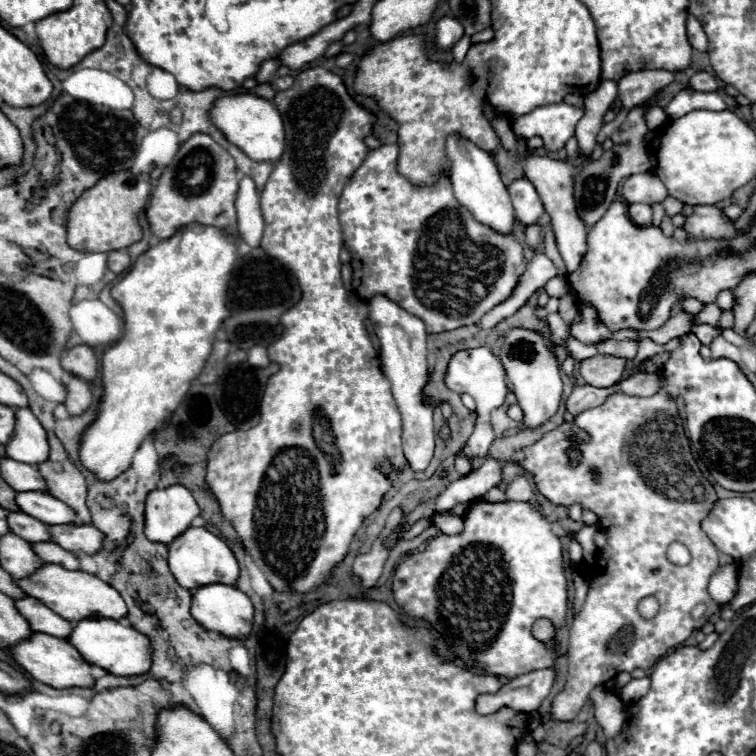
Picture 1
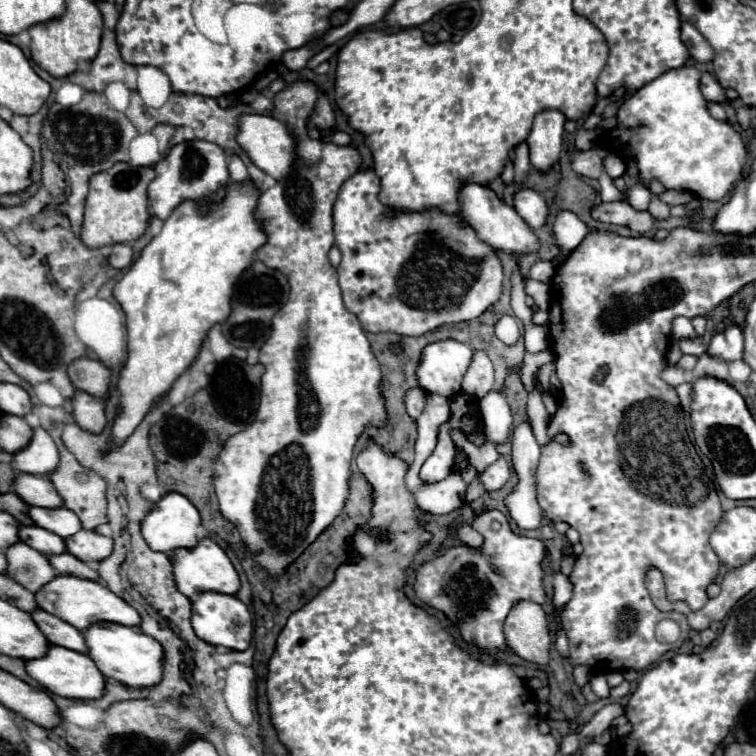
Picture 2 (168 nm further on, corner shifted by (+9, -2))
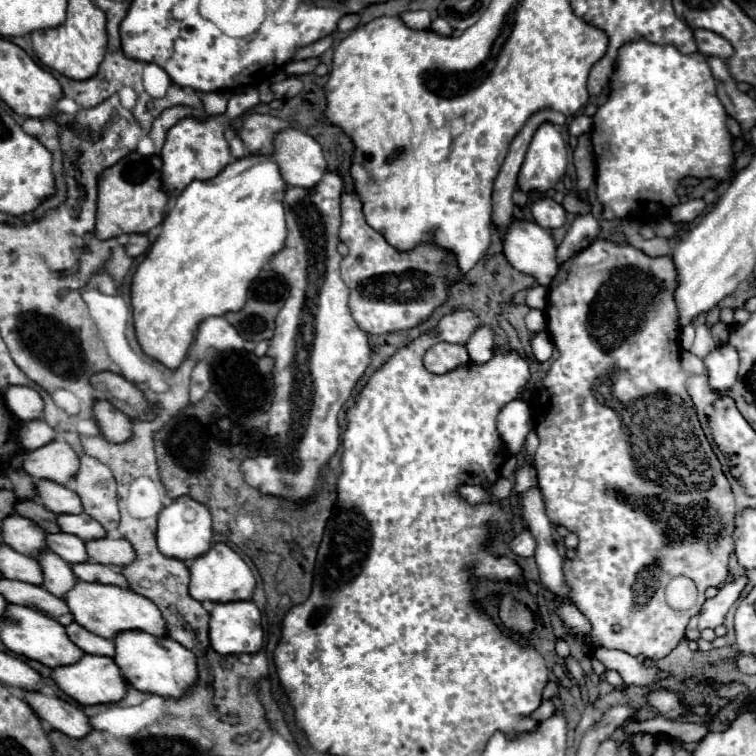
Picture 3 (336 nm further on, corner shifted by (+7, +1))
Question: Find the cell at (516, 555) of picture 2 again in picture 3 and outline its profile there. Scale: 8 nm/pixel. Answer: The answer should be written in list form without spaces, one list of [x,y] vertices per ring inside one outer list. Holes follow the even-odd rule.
[[[523,531],[523,533],[517,535],[515,539],[511,539],[511,543],[509,543],[509,549],[511,549],[515,555],[519,555],[519,557],[533,557],[535,547],[537,547],[537,543],[535,543],[535,539],[531,537],[529,531]]]

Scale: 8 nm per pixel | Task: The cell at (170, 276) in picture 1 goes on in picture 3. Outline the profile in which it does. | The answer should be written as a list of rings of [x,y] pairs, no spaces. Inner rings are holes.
[[[251,155],[227,165],[209,181],[189,183],[177,195],[175,207],[161,223],[167,231],[155,239],[131,281],[135,335],[147,357],[155,357],[155,361],[163,363],[167,369],[177,369],[183,363],[201,321],[239,311],[245,305],[249,283],[259,275],[263,263],[281,251],[285,243],[285,189],[287,185],[281,179],[277,163],[271,157]]]

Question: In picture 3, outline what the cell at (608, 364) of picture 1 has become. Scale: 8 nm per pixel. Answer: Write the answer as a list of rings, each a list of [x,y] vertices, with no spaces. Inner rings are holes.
[[[597,239],[589,247],[579,251],[567,269],[567,277],[549,289],[549,303],[545,309],[547,329],[555,349],[559,351],[559,357],[551,365],[547,377],[535,387],[535,397],[531,399],[533,413],[535,413],[535,429],[539,433],[535,463],[537,463],[541,491],[545,495],[547,517],[551,519],[553,525],[565,525],[569,531],[577,533],[579,537],[577,555],[575,559],[565,559],[563,575],[565,575],[565,585],[569,587],[569,593],[565,599],[571,605],[575,605],[591,623],[591,631],[583,635],[583,641],[591,647],[595,645],[605,649],[619,649],[633,657],[643,655],[645,659],[651,659],[651,661],[667,657],[679,645],[679,641],[685,637],[689,619],[701,609],[705,601],[705,595],[703,595],[705,589],[711,585],[719,587],[721,583],[727,581],[727,575],[729,575],[727,561],[729,561],[729,555],[733,553],[731,533],[735,527],[735,503],[733,503],[729,481],[723,475],[721,463],[713,453],[697,421],[695,407],[685,389],[685,381],[689,373],[685,373],[679,363],[679,357],[681,357],[679,345],[677,345],[679,309],[675,303],[677,285],[679,285],[677,267],[671,255],[649,257],[641,249],[635,249],[631,245],[617,245],[605,239]],[[677,575],[689,575],[699,591],[697,605],[683,613],[675,613],[675,609],[669,607],[669,603],[665,601],[665,587]]]

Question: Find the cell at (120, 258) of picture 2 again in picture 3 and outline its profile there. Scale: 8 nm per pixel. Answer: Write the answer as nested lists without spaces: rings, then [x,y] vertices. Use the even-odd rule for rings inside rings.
[[[129,235],[127,239],[127,255],[129,257],[139,257],[141,253],[145,253],[145,249],[149,247],[149,241],[147,241],[147,235]]]

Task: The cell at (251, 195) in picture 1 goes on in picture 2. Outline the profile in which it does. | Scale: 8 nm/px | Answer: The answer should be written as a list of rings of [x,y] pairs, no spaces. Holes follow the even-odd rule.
[[[231,154],[229,174],[231,174],[231,180],[233,180],[233,182],[243,182],[243,180],[247,180],[247,168],[245,168],[243,160],[241,160],[237,154]]]

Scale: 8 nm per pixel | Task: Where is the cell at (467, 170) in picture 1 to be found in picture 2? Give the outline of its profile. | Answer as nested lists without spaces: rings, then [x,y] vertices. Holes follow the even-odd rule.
[[[467,184],[459,192],[459,204],[461,204],[463,220],[471,224],[471,228],[479,234],[479,238],[487,242],[491,248],[507,254],[517,254],[517,256],[535,254],[539,250],[541,242],[535,236],[535,232],[527,226],[527,222],[523,222],[523,218],[519,218],[515,208],[501,202],[491,188],[479,186],[479,184]]]

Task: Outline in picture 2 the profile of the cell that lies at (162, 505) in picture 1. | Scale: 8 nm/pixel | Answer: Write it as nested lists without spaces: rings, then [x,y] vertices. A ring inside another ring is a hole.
[[[169,492],[147,514],[147,518],[143,520],[141,532],[151,550],[169,554],[177,548],[195,548],[199,542],[199,536],[197,536],[199,526],[201,526],[201,516],[199,516],[197,508],[185,496],[181,496],[177,492]]]

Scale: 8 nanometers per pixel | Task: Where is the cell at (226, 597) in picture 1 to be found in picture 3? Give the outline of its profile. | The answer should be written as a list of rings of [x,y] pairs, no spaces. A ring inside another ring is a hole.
[[[253,601],[213,603],[209,615],[209,641],[217,653],[239,655],[261,649],[261,613]]]

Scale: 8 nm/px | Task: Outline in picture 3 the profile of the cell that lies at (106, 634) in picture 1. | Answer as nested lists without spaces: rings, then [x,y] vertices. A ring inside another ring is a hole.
[[[119,631],[111,639],[115,645],[113,661],[119,667],[121,675],[139,691],[155,693],[161,697],[181,697],[187,687],[191,687],[197,679],[195,655],[169,637],[155,637],[145,631]]]

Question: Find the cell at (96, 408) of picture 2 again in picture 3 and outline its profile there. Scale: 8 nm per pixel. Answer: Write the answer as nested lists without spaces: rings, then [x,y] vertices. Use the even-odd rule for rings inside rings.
[[[109,401],[93,403],[93,417],[99,425],[101,435],[111,443],[121,443],[131,435],[131,421],[125,413],[115,409]]]

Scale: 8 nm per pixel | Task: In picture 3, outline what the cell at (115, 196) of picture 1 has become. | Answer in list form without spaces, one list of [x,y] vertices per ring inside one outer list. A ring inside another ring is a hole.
[[[131,153],[113,167],[99,175],[99,197],[97,197],[97,239],[113,239],[125,233],[147,233],[163,221],[163,209],[167,203],[167,193],[161,191],[161,157],[143,157]]]

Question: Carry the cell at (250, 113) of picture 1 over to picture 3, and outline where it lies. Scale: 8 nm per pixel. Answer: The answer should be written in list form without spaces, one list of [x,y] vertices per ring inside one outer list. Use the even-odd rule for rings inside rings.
[[[295,127],[275,133],[273,159],[287,185],[313,189],[327,171],[321,145],[311,135]]]

